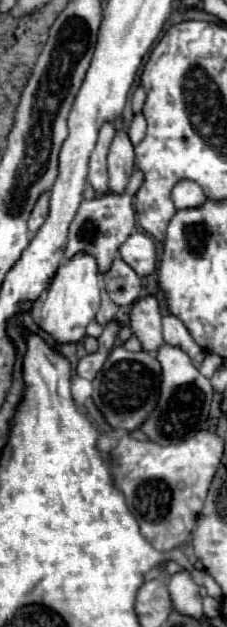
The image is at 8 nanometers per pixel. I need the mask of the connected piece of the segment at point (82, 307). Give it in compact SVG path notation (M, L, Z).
M78 251L72 259L66 259L64 265L58 267L46 297L40 301L38 325L50 333L60 343L78 343L86 335L88 323L94 319L100 305L100 289L98 289L98 265L94 255L86 251Z

